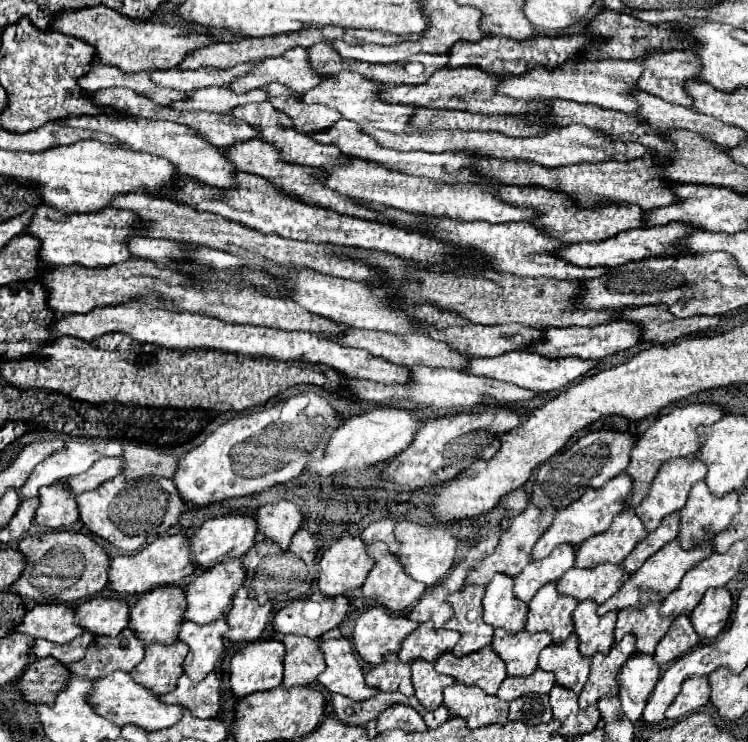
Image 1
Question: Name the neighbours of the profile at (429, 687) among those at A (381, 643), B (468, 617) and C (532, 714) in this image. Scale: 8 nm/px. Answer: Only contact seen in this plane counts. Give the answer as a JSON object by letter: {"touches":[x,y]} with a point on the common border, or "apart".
{"A":"apart","B":"apart","C":"apart"}

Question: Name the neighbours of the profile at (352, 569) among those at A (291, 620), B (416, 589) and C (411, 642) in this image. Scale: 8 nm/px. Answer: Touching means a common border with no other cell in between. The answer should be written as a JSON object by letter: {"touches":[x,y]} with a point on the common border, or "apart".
{"A":{"touches":[331,597]},"B":{"touches":[372,565]},"C":"apart"}

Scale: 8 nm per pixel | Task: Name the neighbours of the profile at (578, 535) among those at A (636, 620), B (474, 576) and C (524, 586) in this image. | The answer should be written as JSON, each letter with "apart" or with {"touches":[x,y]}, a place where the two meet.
{"A":"apart","B":{"touches":[542,534]},"C":{"touches":[554,549]}}

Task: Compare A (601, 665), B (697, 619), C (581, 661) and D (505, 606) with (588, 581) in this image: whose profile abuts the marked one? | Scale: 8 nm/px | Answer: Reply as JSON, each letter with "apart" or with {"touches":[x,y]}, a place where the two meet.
{"A":"apart","B":"apart","C":"apart","D":"apart"}

